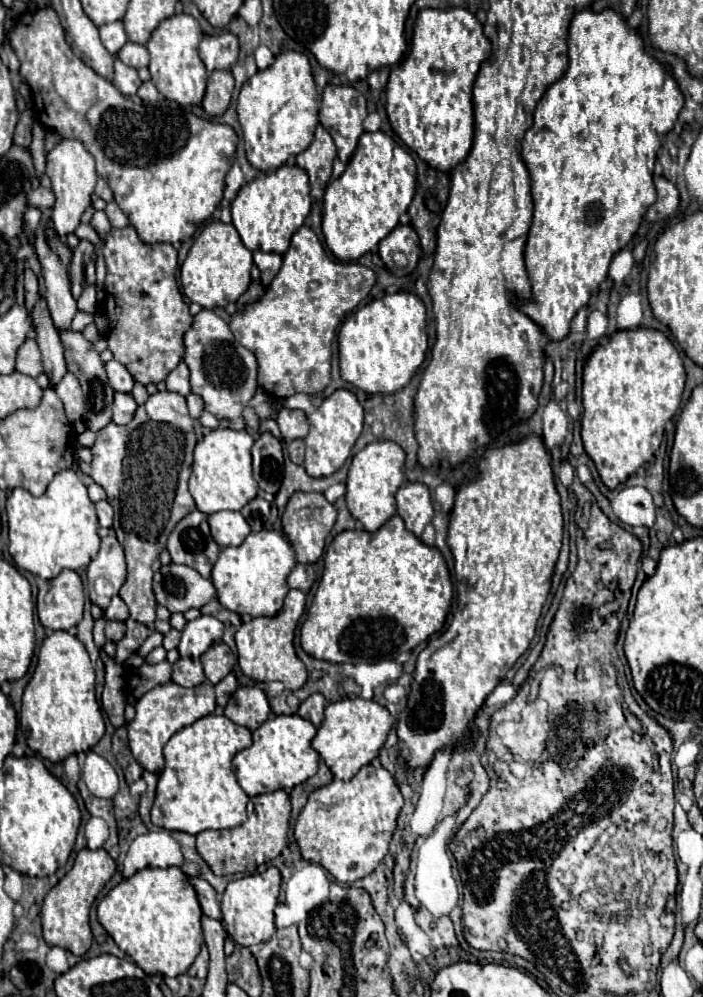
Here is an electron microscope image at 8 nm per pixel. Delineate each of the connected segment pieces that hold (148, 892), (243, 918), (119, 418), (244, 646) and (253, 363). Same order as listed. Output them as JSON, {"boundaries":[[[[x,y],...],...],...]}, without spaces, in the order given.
{"boundaries":[[[[179,867],[169,869],[143,869],[137,871],[131,879],[121,881],[115,889],[111,889],[97,907],[99,923],[105,931],[113,937],[117,947],[127,953],[127,957],[137,963],[147,975],[161,973],[165,977],[177,977],[187,973],[191,963],[201,949],[203,935],[201,935],[201,907],[193,887],[187,883],[187,875]]],[[[269,867],[265,873],[235,879],[227,885],[221,897],[221,921],[225,925],[225,931],[237,945],[249,947],[255,943],[265,943],[275,935],[273,909],[277,905],[279,885],[281,885],[281,875],[279,869],[275,867]]],[[[115,393],[115,403],[113,403],[113,423],[129,423],[137,411],[137,403],[133,401],[131,395],[127,393]]],[[[291,589],[285,597],[283,609],[273,615],[273,617],[257,617],[251,619],[249,623],[243,623],[239,631],[235,633],[235,643],[237,643],[237,655],[239,655],[239,665],[241,671],[253,679],[253,681],[281,681],[285,689],[297,691],[305,685],[307,681],[307,671],[305,665],[297,659],[295,649],[293,649],[293,637],[297,623],[305,611],[305,595],[297,589]]],[[[203,309],[195,315],[193,325],[185,333],[183,361],[191,371],[191,391],[203,399],[205,411],[213,413],[217,419],[227,419],[231,429],[245,429],[243,409],[255,395],[257,359],[233,339],[229,325],[213,311]]]]}

